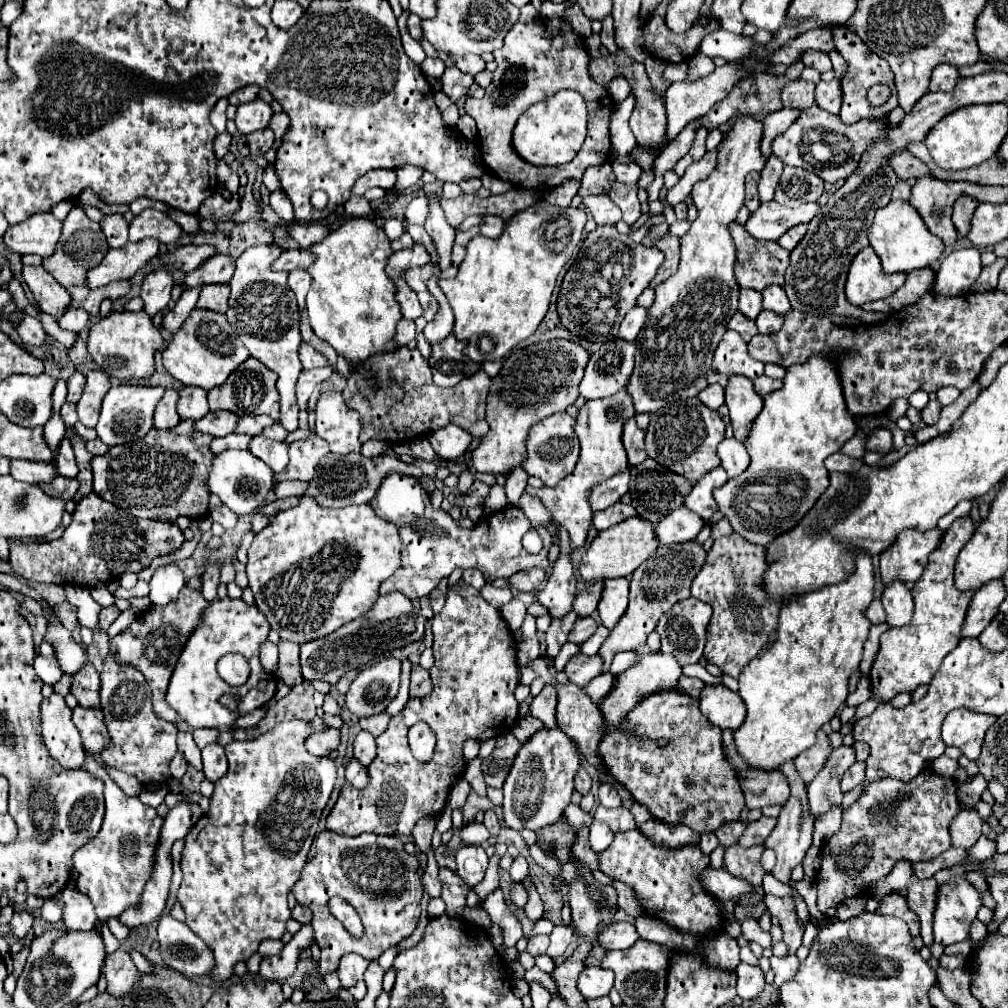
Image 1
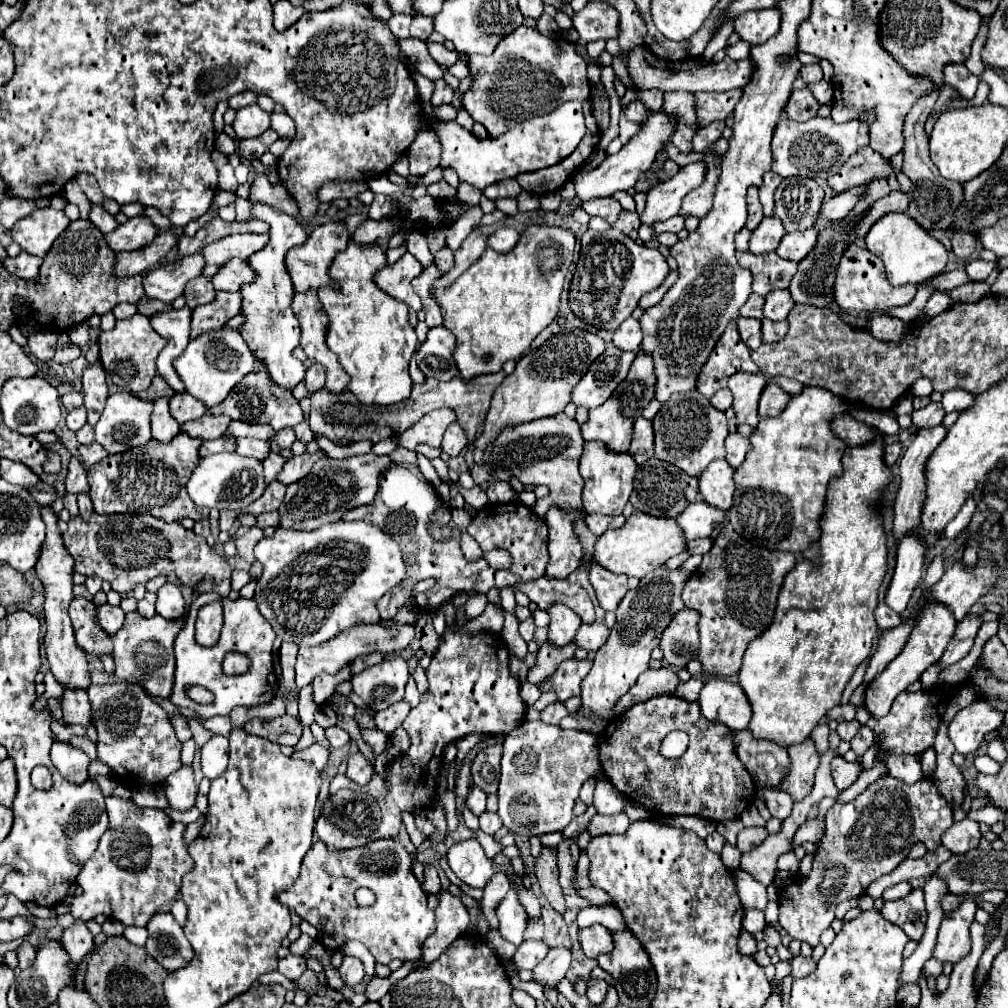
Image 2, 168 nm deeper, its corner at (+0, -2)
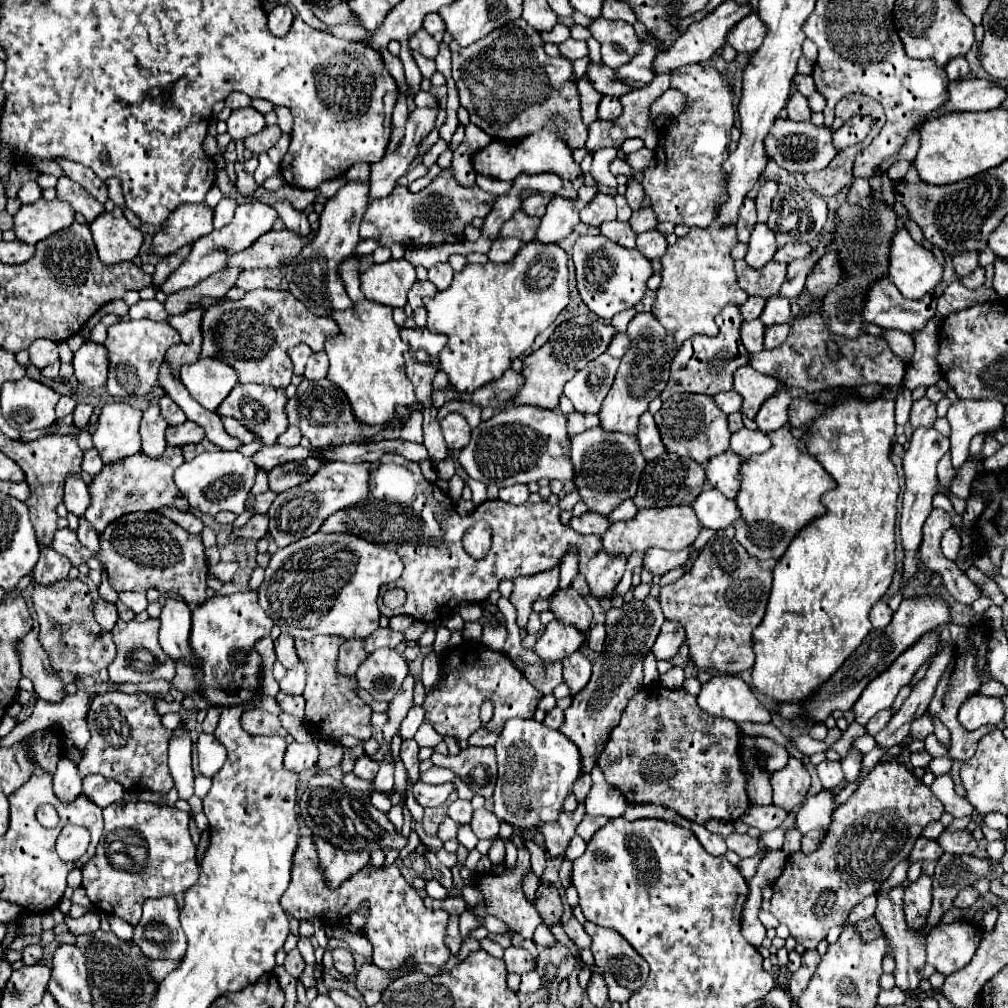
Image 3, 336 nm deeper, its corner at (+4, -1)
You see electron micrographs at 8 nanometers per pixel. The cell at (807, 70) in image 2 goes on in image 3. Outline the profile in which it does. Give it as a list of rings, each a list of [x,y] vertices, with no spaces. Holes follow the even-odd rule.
[[[796,75],[794,77],[794,83],[796,83],[796,89],[802,93],[802,95],[806,95],[806,97],[810,97],[814,91],[816,91],[816,85],[814,85],[814,79],[812,79],[812,75]]]

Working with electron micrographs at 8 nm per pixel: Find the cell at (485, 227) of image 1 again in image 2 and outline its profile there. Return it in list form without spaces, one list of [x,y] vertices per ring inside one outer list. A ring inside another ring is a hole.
[[[498,228],[490,238],[488,238],[488,246],[500,254],[510,252],[520,240],[520,232],[516,228]]]

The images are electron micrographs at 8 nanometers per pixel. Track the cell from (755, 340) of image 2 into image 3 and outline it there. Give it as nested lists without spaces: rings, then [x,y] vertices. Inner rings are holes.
[[[760,319],[742,323],[740,333],[742,333],[742,343],[744,343],[744,347],[746,347],[748,351],[758,353],[758,351],[764,349],[764,343],[762,343],[762,337],[764,337],[764,323],[762,323]]]

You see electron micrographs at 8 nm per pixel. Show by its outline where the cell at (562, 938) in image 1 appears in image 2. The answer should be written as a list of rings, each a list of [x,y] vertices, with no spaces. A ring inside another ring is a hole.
[[[552,948],[548,952],[548,956],[544,958],[544,962],[540,962],[540,966],[536,966],[532,970],[534,980],[538,984],[542,984],[544,988],[556,990],[558,982],[566,976],[566,972],[570,968],[570,960],[572,960],[570,950],[566,950],[566,948]]]

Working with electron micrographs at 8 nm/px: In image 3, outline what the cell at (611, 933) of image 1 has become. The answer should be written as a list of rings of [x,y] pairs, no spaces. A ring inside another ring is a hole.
[[[572,917],[568,923],[564,923],[564,931],[566,935],[578,945],[578,949],[588,949],[592,945],[592,939],[590,935],[584,931],[584,927]]]

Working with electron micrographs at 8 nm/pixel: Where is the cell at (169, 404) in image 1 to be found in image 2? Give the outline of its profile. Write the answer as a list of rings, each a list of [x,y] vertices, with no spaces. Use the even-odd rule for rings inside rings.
[[[168,398],[154,400],[150,422],[152,422],[152,438],[158,442],[170,442],[180,432],[180,424],[172,418],[168,410]]]

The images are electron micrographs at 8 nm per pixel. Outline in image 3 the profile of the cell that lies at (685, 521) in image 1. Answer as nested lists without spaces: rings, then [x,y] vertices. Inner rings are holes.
[[[706,489],[700,493],[700,497],[692,503],[692,509],[698,515],[700,525],[714,531],[728,527],[740,515],[734,499],[726,499],[716,489]]]

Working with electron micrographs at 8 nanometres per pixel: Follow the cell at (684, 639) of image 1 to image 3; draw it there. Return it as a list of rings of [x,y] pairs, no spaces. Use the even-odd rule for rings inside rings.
[[[666,619],[662,625],[662,631],[652,647],[652,653],[656,655],[656,659],[672,659],[680,651],[684,641],[686,641],[684,627],[676,621]]]

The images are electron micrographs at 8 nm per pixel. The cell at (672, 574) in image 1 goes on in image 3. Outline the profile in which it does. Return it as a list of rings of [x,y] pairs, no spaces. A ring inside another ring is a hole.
[[[648,595],[644,601],[634,599],[634,603],[624,603],[622,607],[610,609],[606,613],[606,643],[600,657],[592,665],[592,677],[588,685],[574,695],[572,705],[564,711],[564,723],[560,731],[576,743],[580,753],[584,753],[584,773],[592,771],[596,765],[596,757],[604,741],[608,741],[608,733],[620,721],[620,713],[624,705],[636,695],[642,687],[642,663],[644,655],[652,649],[660,627],[664,623],[664,613],[658,597]]]

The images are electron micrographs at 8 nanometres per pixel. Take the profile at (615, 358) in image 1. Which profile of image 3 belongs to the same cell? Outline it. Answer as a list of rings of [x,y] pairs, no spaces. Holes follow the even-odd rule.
[[[602,353],[564,385],[564,395],[572,401],[576,411],[598,413],[606,393],[612,387],[618,365],[620,359],[612,357],[610,353]]]

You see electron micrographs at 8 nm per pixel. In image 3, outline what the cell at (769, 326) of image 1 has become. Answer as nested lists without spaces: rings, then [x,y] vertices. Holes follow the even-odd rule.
[[[788,323],[766,327],[766,333],[764,333],[764,347],[768,347],[768,349],[774,349],[774,347],[782,345],[782,343],[786,341],[786,335],[788,335],[788,331],[790,331],[790,325],[788,325]]]

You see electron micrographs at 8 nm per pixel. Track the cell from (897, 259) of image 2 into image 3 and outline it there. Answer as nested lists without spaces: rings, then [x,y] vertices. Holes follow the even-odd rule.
[[[904,227],[890,241],[890,279],[906,299],[920,299],[942,281],[942,265],[930,249],[918,245]]]

